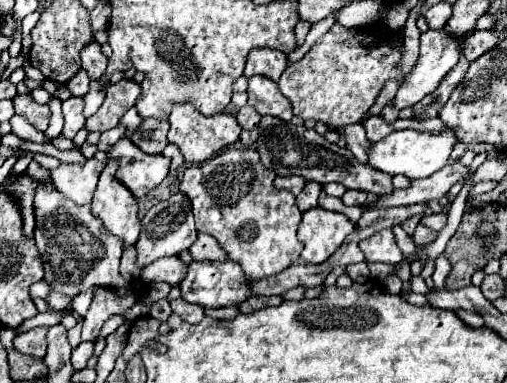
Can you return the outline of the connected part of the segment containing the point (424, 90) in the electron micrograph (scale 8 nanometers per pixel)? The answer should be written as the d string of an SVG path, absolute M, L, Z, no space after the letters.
M444 30L424 32L420 36L420 58L418 58L416 66L412 68L412 72L402 82L402 86L398 88L392 108L402 110L402 108L410 108L412 104L420 102L428 92L432 92L440 84L444 74L458 62L458 56L460 56L460 44L456 44L456 40L448 40L448 36L444 36Z

